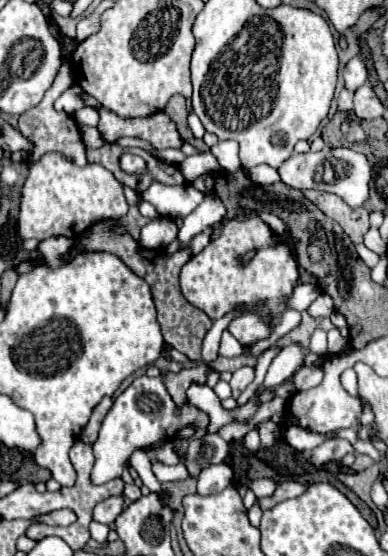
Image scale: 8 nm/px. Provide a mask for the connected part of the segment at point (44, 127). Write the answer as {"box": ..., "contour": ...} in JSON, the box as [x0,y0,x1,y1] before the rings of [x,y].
{"box":[18,63,88,167],"contour":[[[64,63],[62,69],[60,69],[60,73],[58,73],[58,77],[56,77],[54,83],[52,83],[52,87],[46,91],[44,99],[42,99],[36,107],[32,107],[32,109],[28,109],[28,111],[24,111],[24,113],[20,115],[18,129],[20,129],[20,133],[22,133],[26,139],[32,139],[32,161],[38,161],[44,153],[56,151],[56,153],[66,155],[70,161],[74,161],[74,163],[80,165],[80,167],[84,167],[84,165],[88,163],[88,161],[86,161],[86,147],[84,147],[84,143],[82,143],[78,123],[72,119],[72,115],[54,111],[54,107],[52,107],[52,103],[54,103],[70,85],[72,85],[72,73],[70,73],[70,67]]]}

